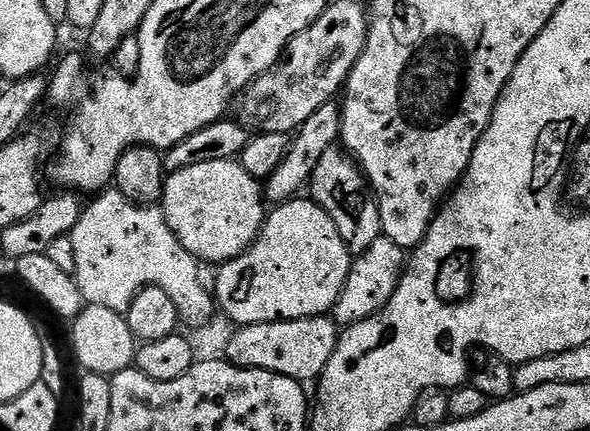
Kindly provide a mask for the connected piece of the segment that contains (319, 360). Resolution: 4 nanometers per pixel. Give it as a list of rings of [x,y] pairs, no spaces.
[[[326,315],[279,323],[257,323],[247,327],[238,327],[233,332],[225,358],[235,363],[237,367],[275,371],[306,385],[309,384],[309,379],[314,381],[321,376],[322,370],[328,365],[336,349],[339,334],[340,327],[333,318]]]

